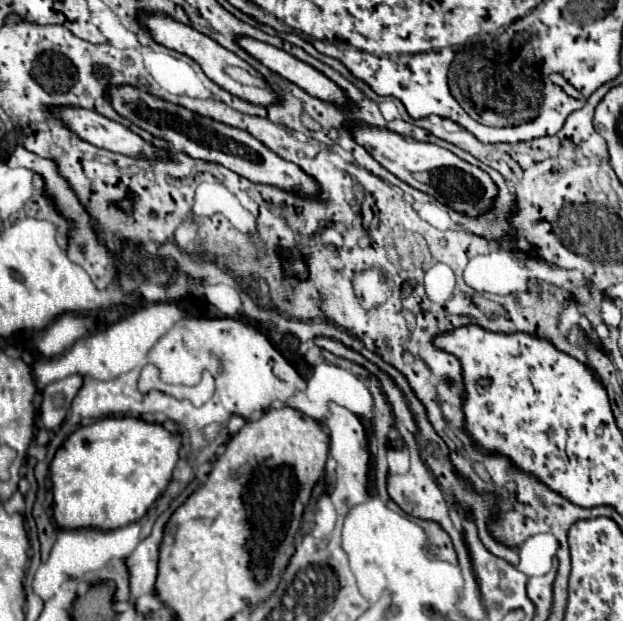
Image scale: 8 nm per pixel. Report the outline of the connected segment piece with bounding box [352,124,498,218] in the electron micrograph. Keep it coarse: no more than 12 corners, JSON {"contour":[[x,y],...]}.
{"contour":[[354,126],[396,178],[468,218],[490,212],[498,186],[436,144]]}

